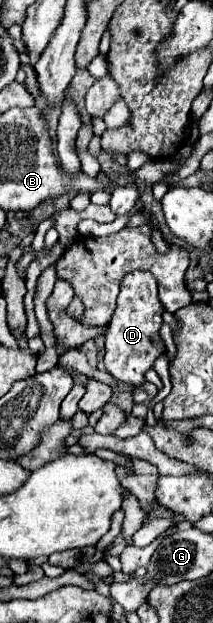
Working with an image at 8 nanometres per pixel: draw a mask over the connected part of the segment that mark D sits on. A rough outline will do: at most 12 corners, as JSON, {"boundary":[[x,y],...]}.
{"boundary":[[151,273],[121,281],[105,367],[137,389],[165,353]]}

